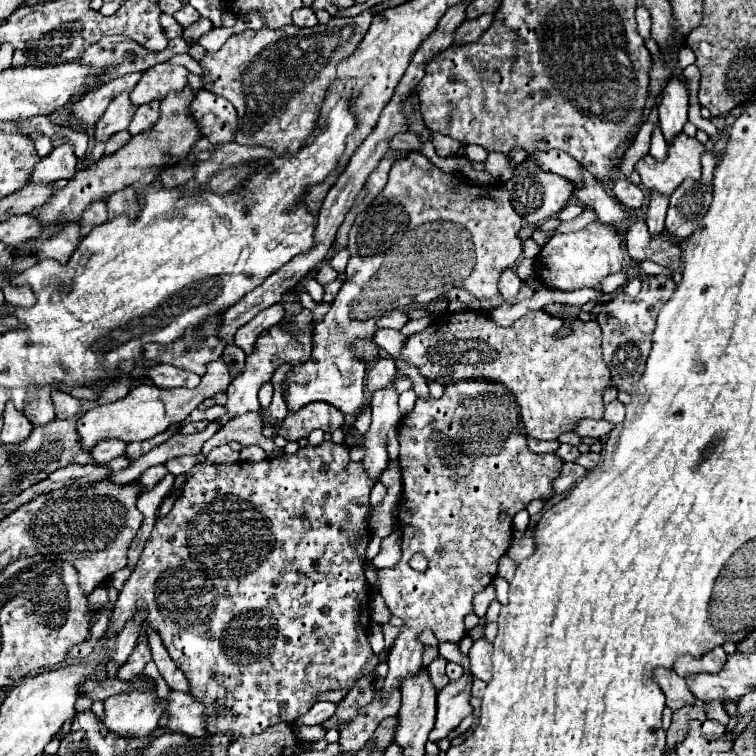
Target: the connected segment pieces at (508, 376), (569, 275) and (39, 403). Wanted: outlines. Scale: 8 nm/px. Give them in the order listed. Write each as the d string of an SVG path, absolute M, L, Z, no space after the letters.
M543 310L529 312L513 326L501 328L479 312L445 312L423 332L411 334L401 348L401 360L419 368L421 376L441 386L459 380L499 382L515 394L525 434L555 440L583 418L603 416L603 390L611 386L609 368L601 352L601 328L595 320L565 322Z
M593 222L577 232L553 234L535 258L535 272L537 278L547 288L561 292L571 292L577 288L593 288L599 296L603 296L601 292L603 278L613 272L621 272L623 262L625 262L625 250L621 234L615 230L615 226Z
M45 388L45 392L37 392L37 396L29 396L29 404L23 412L33 426L45 426L51 420L55 420L55 410L51 402L51 392Z

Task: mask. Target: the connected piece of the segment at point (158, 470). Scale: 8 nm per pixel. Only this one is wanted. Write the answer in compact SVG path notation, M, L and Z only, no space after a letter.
M161 464L161 466L151 466L151 468L147 468L141 476L139 476L139 484L143 486L143 490L151 490L163 476L167 474L167 468Z

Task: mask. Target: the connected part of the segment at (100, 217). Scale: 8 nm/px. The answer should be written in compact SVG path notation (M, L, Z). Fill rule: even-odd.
M97 202L91 204L91 208L85 210L85 216L81 216L81 234L87 236L93 228L91 226L99 226L107 222L107 210L105 210L105 202Z

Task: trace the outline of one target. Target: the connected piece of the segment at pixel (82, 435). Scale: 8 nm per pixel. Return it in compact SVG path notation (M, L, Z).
M215 360L213 364L209 364L207 374L201 376L199 386L193 388L193 390L189 390L189 388L161 390L161 388L157 388L153 384L141 384L141 386L133 388L121 400L105 404L105 406L95 406L93 410L81 414L79 420L77 420L79 444L83 446L85 452L91 452L91 448L95 444L99 444L101 440L117 438L117 440L121 440L125 444L131 444L131 442L141 442L141 440L153 438L155 434L165 432L171 424L187 420L187 416L191 414L193 408L197 408L205 398L225 390L229 382L231 382L231 376L229 376L229 370L227 370L225 362L223 360Z

